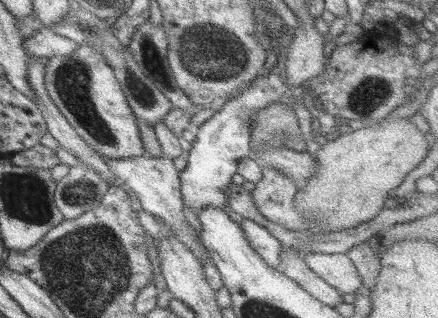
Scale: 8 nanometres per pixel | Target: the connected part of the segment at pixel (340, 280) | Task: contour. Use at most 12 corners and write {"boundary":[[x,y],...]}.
{"boundary":[[305,253],[309,270],[343,294],[361,285],[344,253]]}

